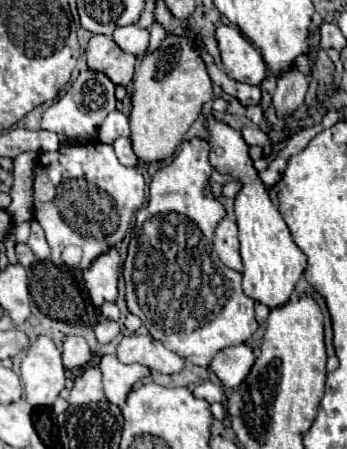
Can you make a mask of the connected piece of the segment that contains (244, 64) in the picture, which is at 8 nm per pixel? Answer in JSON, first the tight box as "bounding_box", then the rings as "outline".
{"bounding_box":[215,25,267,85],"outline":[[[221,25],[215,29],[225,73],[241,83],[259,85],[267,75],[267,65],[257,49],[243,37],[235,25]]]}

